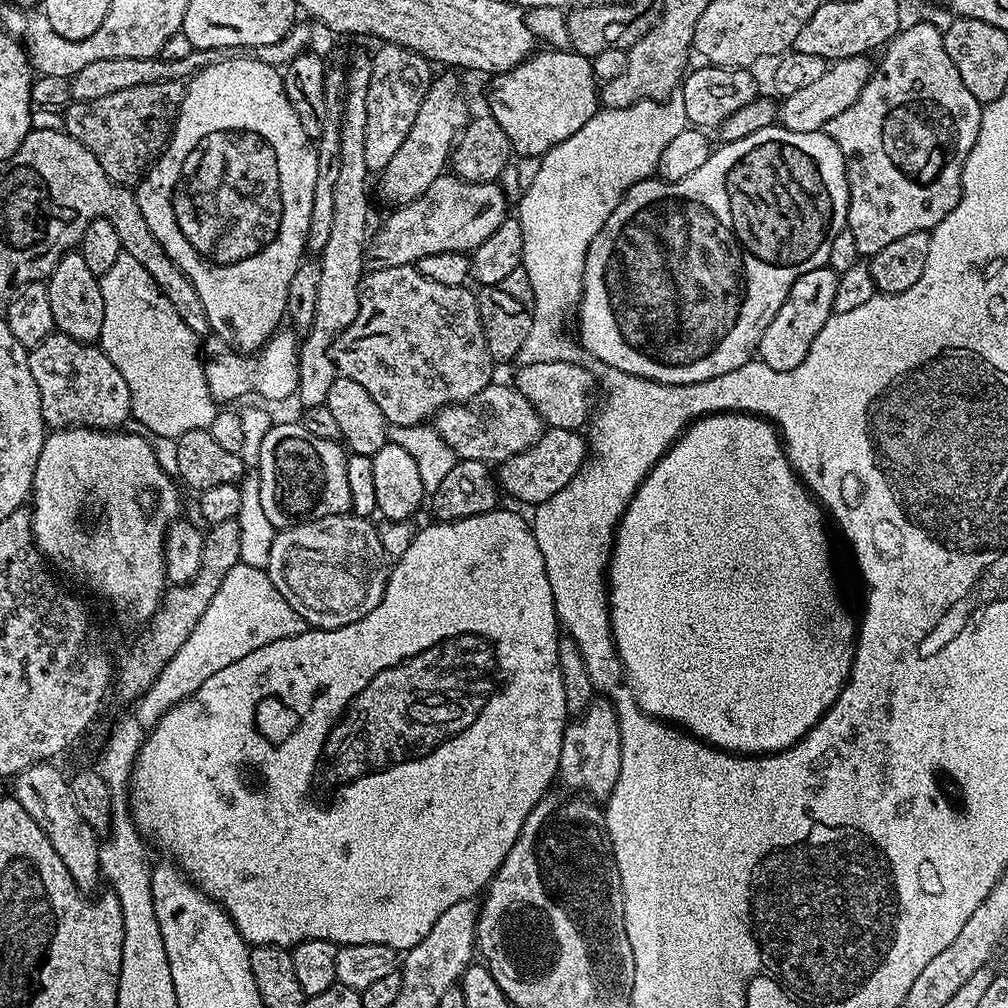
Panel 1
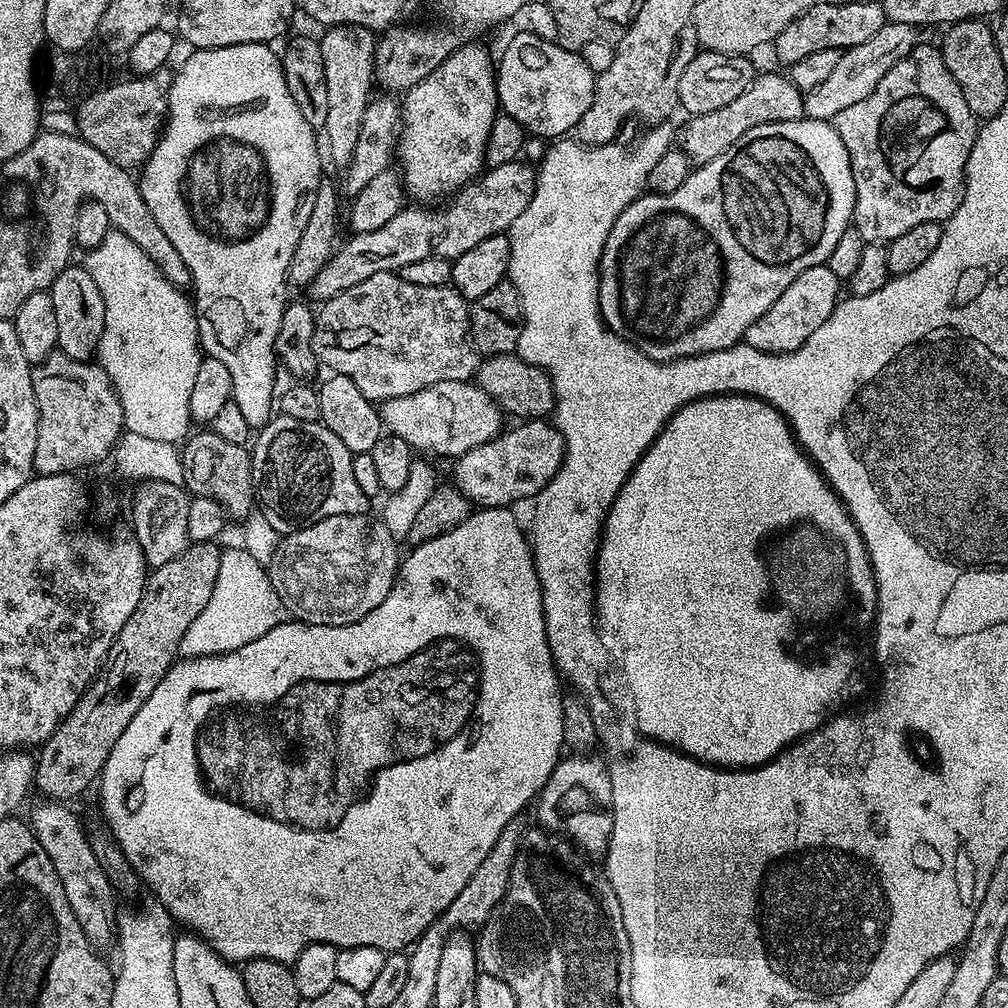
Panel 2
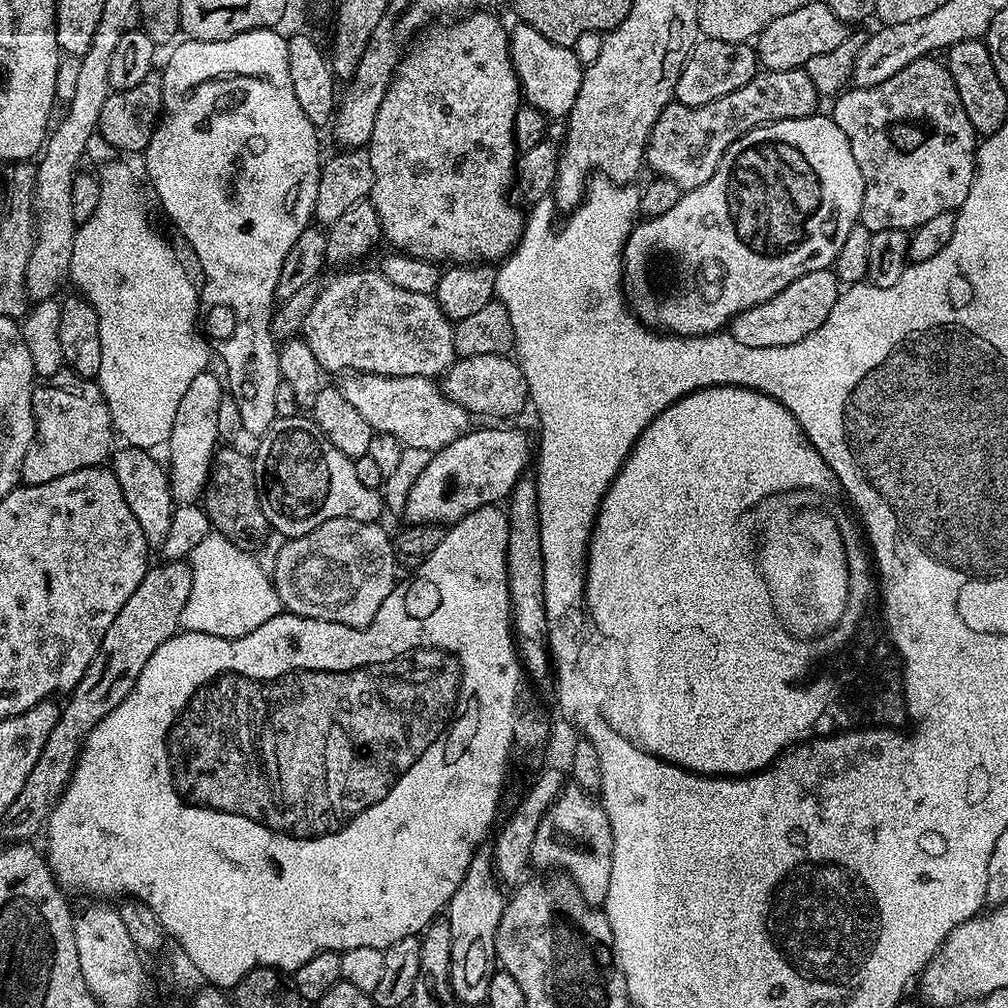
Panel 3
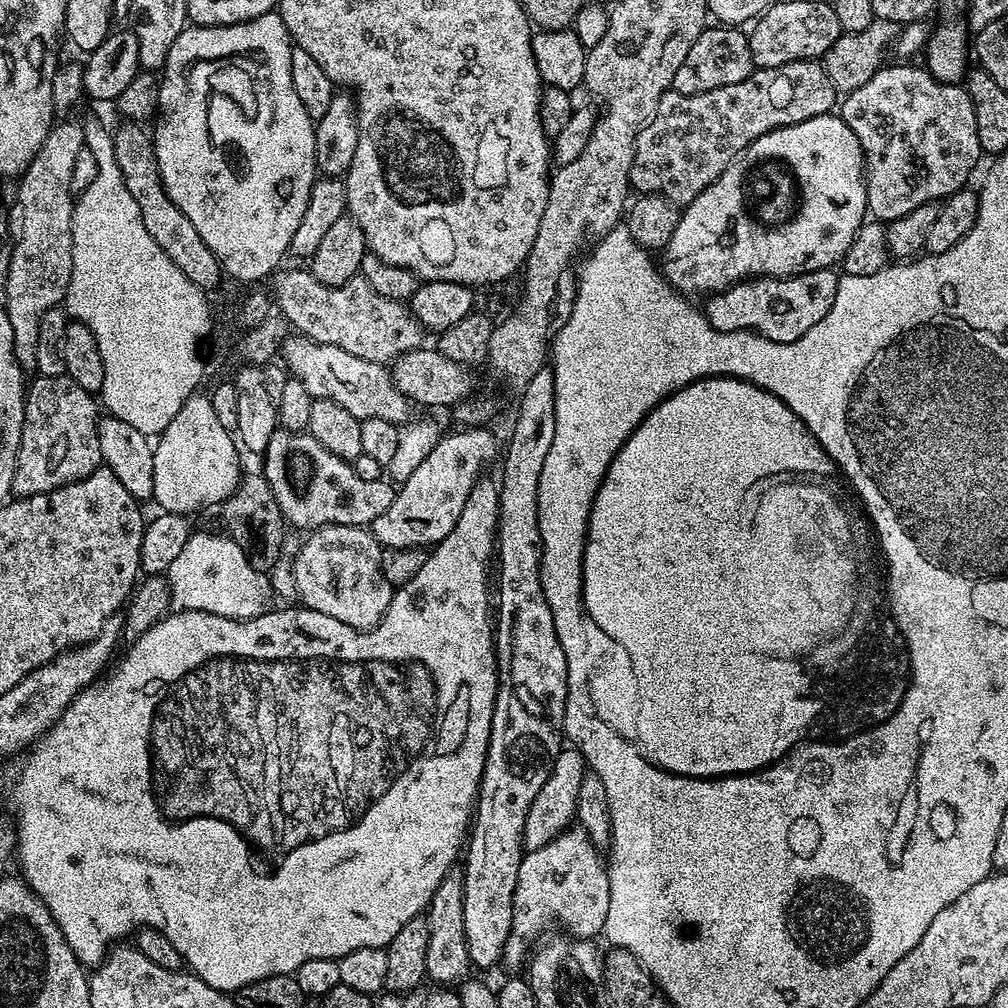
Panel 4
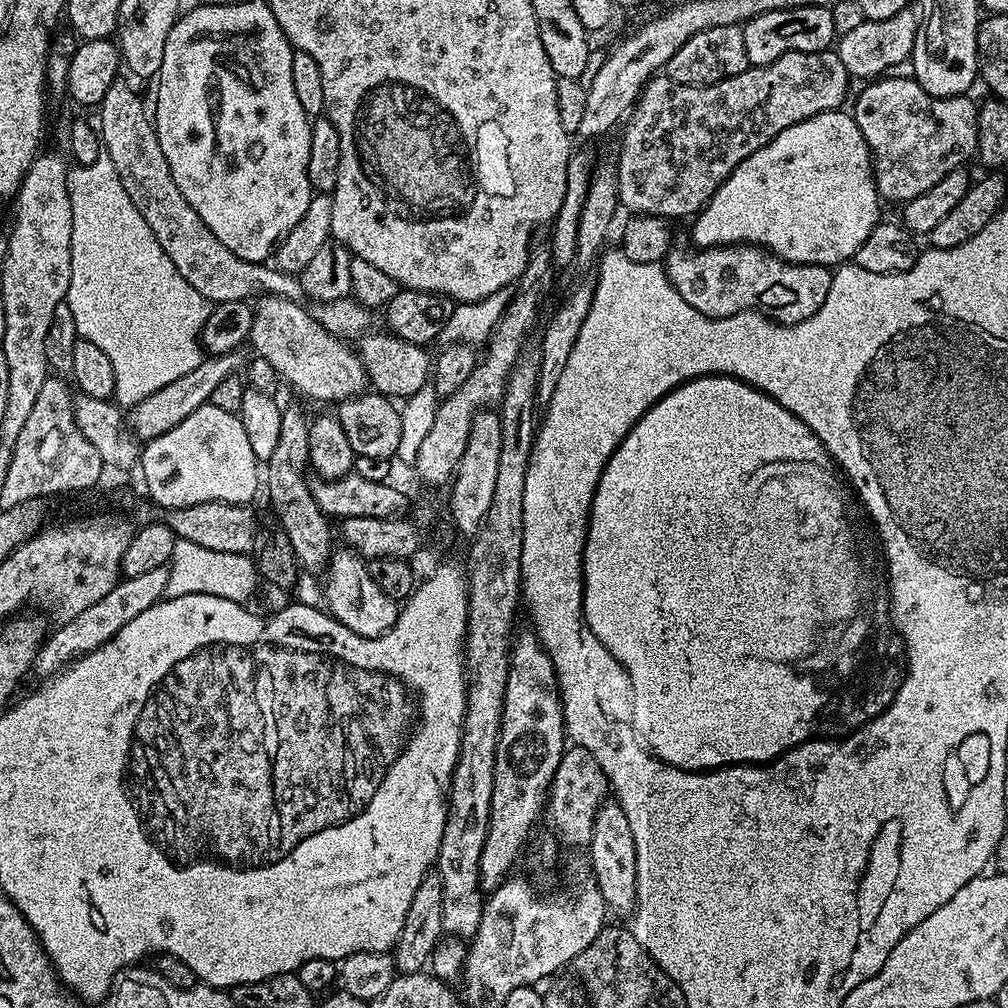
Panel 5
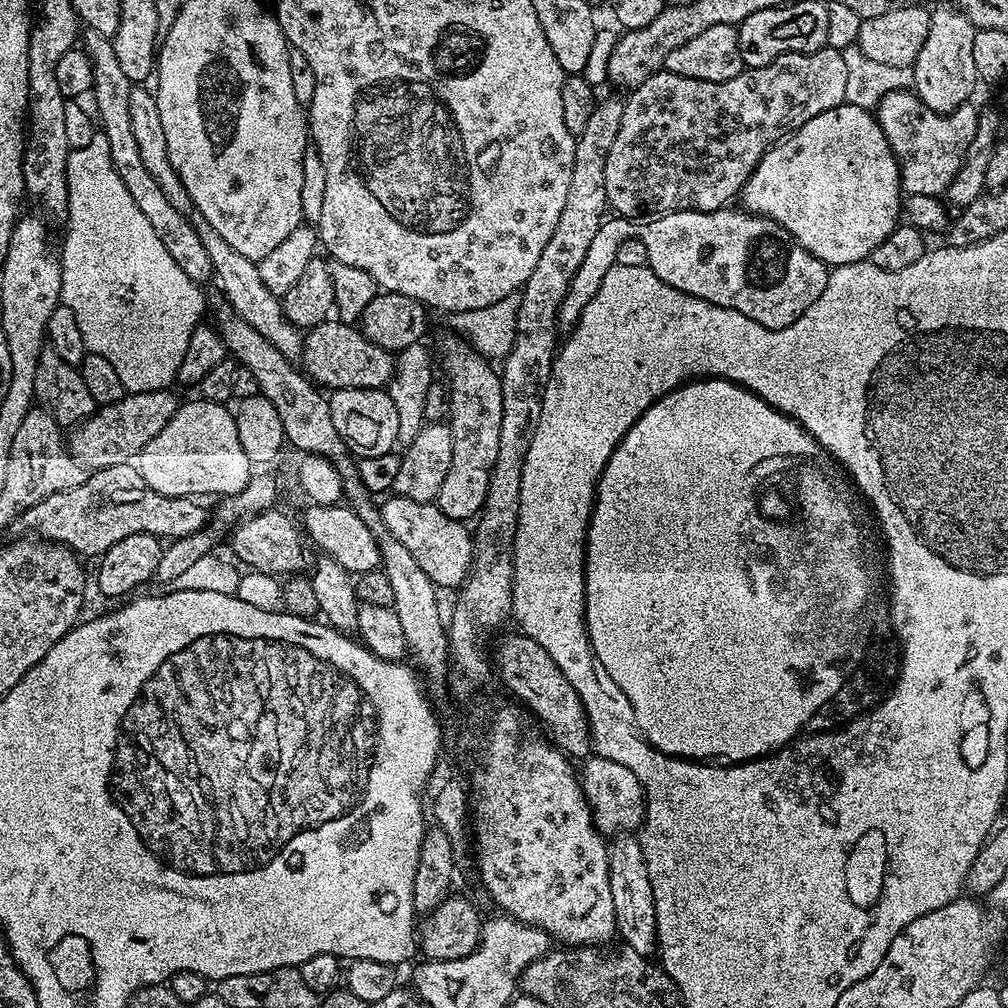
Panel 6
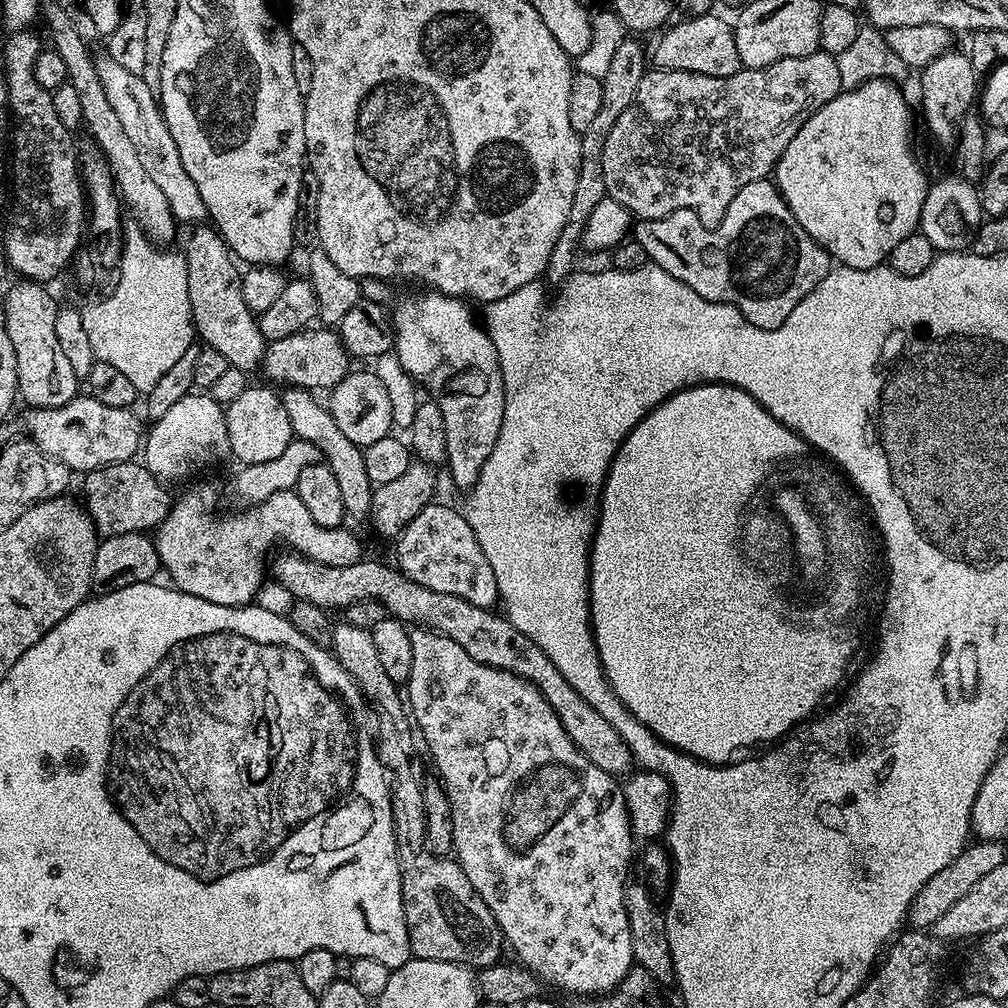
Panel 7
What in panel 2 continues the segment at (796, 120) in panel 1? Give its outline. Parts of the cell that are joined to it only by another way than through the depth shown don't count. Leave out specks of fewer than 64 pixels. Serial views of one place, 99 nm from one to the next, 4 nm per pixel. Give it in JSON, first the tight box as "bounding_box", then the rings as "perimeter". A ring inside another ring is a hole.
{"bounding_box":[804,22,921,122],"perimeter":[[[885,22],[882,30],[874,34],[862,46],[845,48],[838,58],[838,66],[822,82],[822,86],[814,86],[804,98],[804,114],[810,120],[827,120],[831,122],[835,116],[842,114],[846,106],[854,106],[854,102],[862,102],[862,98],[870,98],[870,90],[882,82],[882,74],[890,70],[890,66],[898,66],[906,54],[910,54],[921,43],[917,25],[894,24]]]}

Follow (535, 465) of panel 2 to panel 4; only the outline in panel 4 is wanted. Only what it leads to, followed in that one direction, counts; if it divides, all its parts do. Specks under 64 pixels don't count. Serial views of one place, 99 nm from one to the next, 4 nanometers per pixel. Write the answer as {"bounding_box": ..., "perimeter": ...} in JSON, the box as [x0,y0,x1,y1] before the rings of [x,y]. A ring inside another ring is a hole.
{"bounding_box":[370,426,498,550],"perimeter":[[[468,426],[463,430],[456,430],[460,432],[452,432],[449,436],[446,434],[441,435],[437,444],[434,446],[434,450],[430,450],[430,454],[426,454],[424,461],[418,465],[418,470],[414,470],[414,474],[410,474],[408,480],[403,481],[396,488],[396,497],[394,502],[390,502],[390,506],[387,510],[382,510],[382,514],[372,517],[372,522],[370,525],[370,531],[372,532],[374,538],[378,543],[380,543],[381,549],[385,548],[423,548],[425,550],[431,549],[433,546],[440,544],[442,538],[446,538],[446,534],[450,534],[450,530],[454,530],[454,522],[458,522],[458,517],[462,515],[462,506],[466,506],[466,498],[470,498],[470,490],[474,490],[476,481],[481,479],[484,467],[491,462],[492,459],[497,459],[498,448],[496,452],[496,436],[492,432],[487,432],[487,427],[484,426]]]}

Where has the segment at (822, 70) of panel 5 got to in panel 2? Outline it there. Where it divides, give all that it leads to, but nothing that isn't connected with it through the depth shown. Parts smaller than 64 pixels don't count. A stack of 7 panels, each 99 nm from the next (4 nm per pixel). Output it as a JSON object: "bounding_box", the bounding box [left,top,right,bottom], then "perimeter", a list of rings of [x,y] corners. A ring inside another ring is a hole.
{"bounding_box":[678,72,805,165],"perimeter":[[[764,72],[760,76],[759,73],[753,79],[752,87],[738,94],[734,102],[722,106],[722,110],[710,110],[710,114],[688,116],[684,129],[681,127],[678,132],[678,147],[688,155],[693,165],[705,164],[718,158],[718,154],[730,150],[730,146],[734,146],[734,142],[738,142],[738,138],[742,138],[746,130],[754,130],[754,126],[805,119],[804,98],[805,93],[801,92],[798,86],[794,86],[794,82],[787,75]]]}

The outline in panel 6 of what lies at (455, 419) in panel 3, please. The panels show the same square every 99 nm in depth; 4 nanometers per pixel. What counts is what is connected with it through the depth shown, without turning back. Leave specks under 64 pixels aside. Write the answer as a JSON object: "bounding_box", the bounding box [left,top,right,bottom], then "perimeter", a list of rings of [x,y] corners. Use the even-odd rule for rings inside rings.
{"bounding_box":[191,214,305,357],"perimeter":[[[196,214],[191,217],[191,221],[198,230],[198,238],[202,238],[202,246],[206,246],[206,254],[210,254],[214,278],[220,282],[235,315],[250,322],[250,326],[254,326],[254,330],[258,330],[258,334],[262,334],[262,338],[266,338],[266,342],[273,344],[283,356],[299,357],[304,351],[305,337],[301,329],[284,319],[281,297],[266,288],[266,282],[262,282],[262,277],[258,274],[257,261],[238,254],[238,250],[234,250],[234,246],[230,246],[230,242],[226,242],[226,238],[222,238],[222,234],[218,234],[218,230],[206,222],[206,218]]]}

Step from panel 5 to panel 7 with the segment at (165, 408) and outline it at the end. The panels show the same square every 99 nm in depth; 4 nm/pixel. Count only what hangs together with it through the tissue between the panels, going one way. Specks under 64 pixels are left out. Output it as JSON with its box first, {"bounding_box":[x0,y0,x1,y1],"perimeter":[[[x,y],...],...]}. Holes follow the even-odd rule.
{"bounding_box":[24,394,146,474],"perimeter":[[[77,394],[66,406],[28,408],[24,428],[27,439],[33,440],[50,458],[62,462],[76,474],[87,474],[95,468],[131,461],[141,451],[146,436],[143,424],[132,408],[106,406],[91,394]]]}

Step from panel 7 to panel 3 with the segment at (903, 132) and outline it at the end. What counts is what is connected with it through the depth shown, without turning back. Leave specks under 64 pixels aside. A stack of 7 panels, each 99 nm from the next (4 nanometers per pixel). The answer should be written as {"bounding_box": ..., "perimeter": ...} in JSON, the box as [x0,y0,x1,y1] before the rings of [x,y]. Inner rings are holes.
{"bounding_box":[624,114,864,336],"perimeter":[[[813,114],[794,118],[793,120],[776,120],[773,124],[764,124],[760,128],[750,130],[738,142],[726,150],[718,170],[714,170],[714,178],[710,182],[702,182],[702,186],[687,189],[681,195],[678,206],[666,210],[666,214],[658,214],[644,218],[633,227],[624,244],[624,287],[629,305],[634,306],[637,320],[652,330],[659,330],[673,336],[710,336],[731,325],[733,316],[750,310],[781,292],[790,282],[810,274],[814,270],[831,269],[836,263],[838,250],[842,250],[842,242],[846,242],[846,234],[859,221],[860,207],[864,197],[862,170],[858,170],[858,162],[854,162],[854,150],[850,150],[850,138],[842,134],[842,130],[831,115]]]}

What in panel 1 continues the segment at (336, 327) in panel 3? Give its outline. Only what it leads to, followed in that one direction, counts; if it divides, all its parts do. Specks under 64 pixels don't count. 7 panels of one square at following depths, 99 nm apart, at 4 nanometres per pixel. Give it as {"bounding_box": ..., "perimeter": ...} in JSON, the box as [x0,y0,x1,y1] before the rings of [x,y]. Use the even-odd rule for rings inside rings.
{"bounding_box":[332,264,494,427],"perimeter":[[[410,264],[378,268],[365,275],[360,285],[360,309],[354,322],[350,322],[350,326],[346,326],[344,333],[333,342],[332,361],[336,363],[336,371],[339,375],[354,378],[354,382],[358,382],[358,386],[364,387],[366,394],[370,394],[370,398],[378,402],[378,407],[382,409],[382,414],[388,419],[389,425],[397,424],[408,427],[415,424],[423,425],[431,421],[440,409],[447,408],[450,404],[463,404],[464,401],[477,396],[482,390],[486,390],[488,384],[493,383],[494,361],[486,346],[486,334],[482,330],[482,322],[478,314],[476,305],[478,296],[470,289],[471,287],[468,286],[442,286],[442,282],[430,282],[430,278],[423,276],[417,268]]]}

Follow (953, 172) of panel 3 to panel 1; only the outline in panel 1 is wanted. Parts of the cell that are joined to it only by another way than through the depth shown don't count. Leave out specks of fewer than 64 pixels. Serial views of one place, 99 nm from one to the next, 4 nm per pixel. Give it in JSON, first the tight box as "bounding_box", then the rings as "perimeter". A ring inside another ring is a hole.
{"bounding_box":[826,22,982,258],"perimeter":[[[922,22],[922,32],[924,32],[924,44],[922,44],[922,50],[918,50],[918,70],[910,70],[910,74],[904,75],[904,78],[888,80],[886,88],[874,88],[870,92],[863,89],[862,94],[858,94],[858,102],[854,102],[854,106],[850,106],[850,110],[842,110],[842,114],[838,114],[838,118],[830,118],[826,129],[828,136],[838,146],[838,150],[842,150],[844,169],[848,179],[848,222],[846,227],[850,230],[850,234],[854,234],[854,242],[858,244],[858,250],[861,257],[864,258],[871,258],[874,254],[878,254],[878,250],[882,250],[882,246],[890,246],[890,242],[895,242],[896,239],[902,238],[906,234],[928,232],[936,228],[938,222],[942,222],[942,218],[946,218],[946,214],[950,214],[950,210],[954,210],[954,206],[958,206],[964,163],[978,138],[982,106],[978,102],[978,98],[974,98],[974,94],[970,94],[970,90],[966,90],[961,76],[958,75],[958,69],[954,67],[954,62],[950,62],[950,54],[946,54],[943,31],[932,24]]]}

